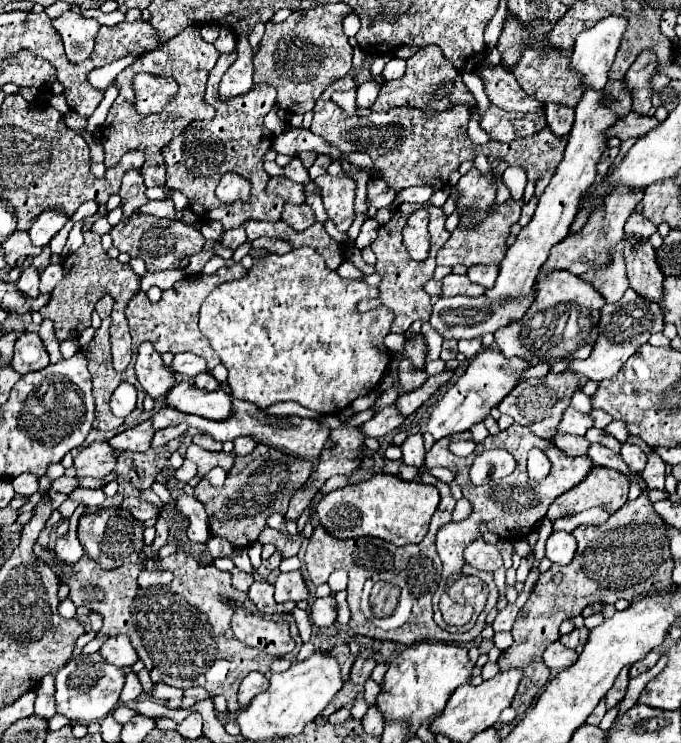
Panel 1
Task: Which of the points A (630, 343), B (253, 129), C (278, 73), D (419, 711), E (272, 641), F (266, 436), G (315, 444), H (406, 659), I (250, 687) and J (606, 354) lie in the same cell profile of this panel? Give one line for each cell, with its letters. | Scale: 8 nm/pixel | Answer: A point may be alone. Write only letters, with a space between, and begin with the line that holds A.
A J
B
C
D H
E
F G
I

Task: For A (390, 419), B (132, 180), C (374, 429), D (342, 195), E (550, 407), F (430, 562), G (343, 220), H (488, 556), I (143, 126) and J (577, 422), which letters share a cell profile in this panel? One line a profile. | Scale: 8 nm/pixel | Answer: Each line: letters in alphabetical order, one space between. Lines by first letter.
A C
B
D G
E
F
H
I
J

